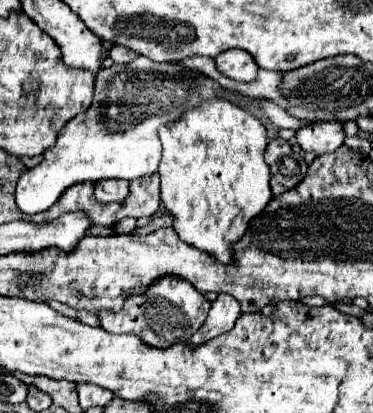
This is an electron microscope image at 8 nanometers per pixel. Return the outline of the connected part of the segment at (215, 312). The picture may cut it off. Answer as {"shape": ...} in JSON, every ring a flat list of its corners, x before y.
{"shape":[[221,293,217,297,217,301,211,303,211,311,207,315,207,321,203,323,203,329,195,331,193,337,189,337,187,345,203,345,223,333,227,333,235,321,239,319,241,315,241,309,239,309,239,303,233,299,233,297,227,297,225,293]]}

